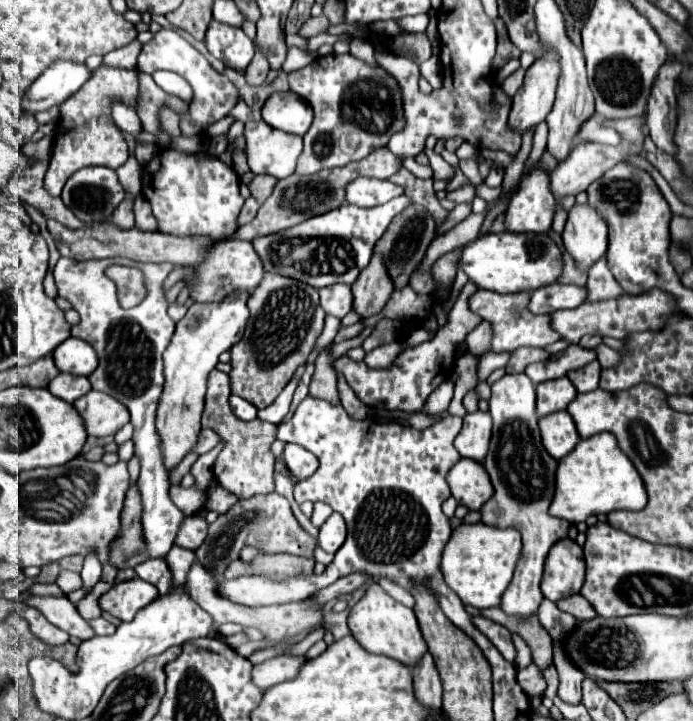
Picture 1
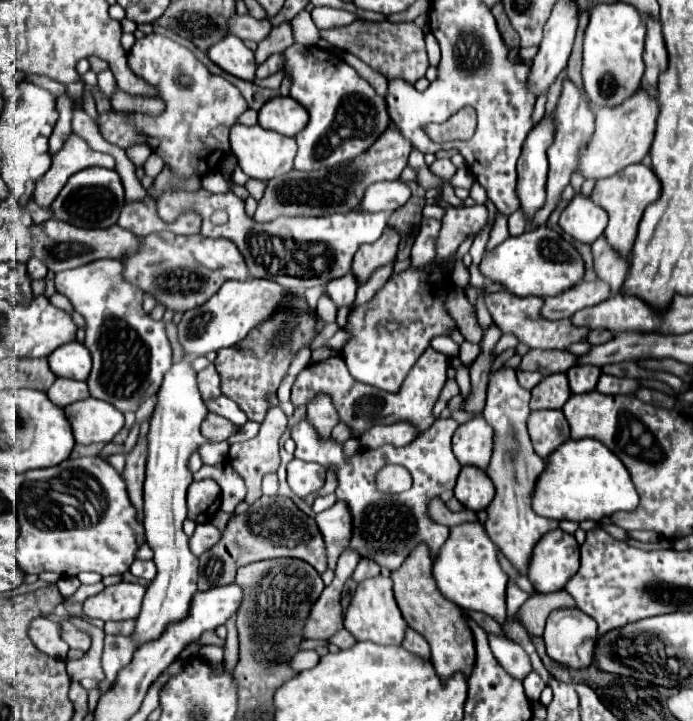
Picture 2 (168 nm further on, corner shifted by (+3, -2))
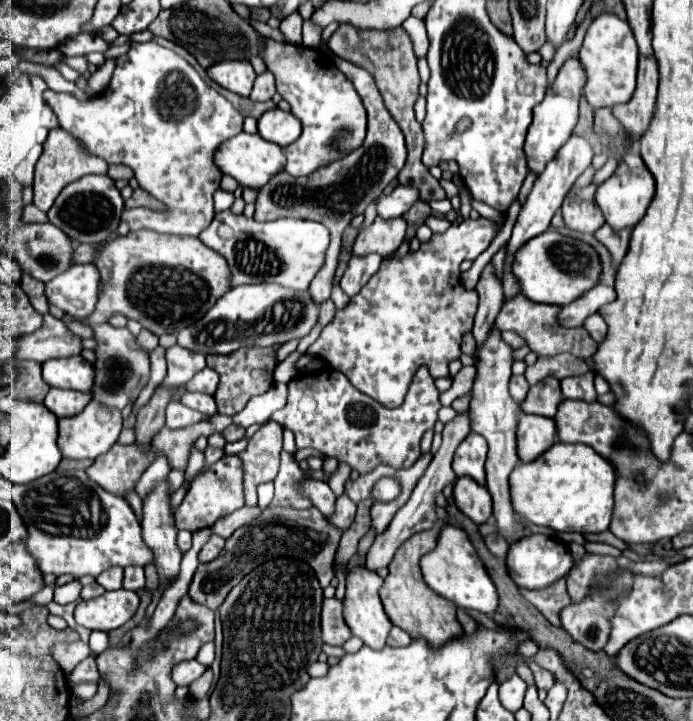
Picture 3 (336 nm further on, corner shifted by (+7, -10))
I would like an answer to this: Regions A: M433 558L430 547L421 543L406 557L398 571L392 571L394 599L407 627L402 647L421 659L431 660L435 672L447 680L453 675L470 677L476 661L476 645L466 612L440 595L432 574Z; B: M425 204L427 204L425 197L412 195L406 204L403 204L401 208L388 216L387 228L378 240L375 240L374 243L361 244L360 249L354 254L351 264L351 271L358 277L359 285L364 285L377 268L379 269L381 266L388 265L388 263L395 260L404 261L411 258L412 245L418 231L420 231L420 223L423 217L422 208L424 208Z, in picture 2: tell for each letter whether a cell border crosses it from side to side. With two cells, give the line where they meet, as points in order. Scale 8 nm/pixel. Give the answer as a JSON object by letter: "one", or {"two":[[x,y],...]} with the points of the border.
{"A":{"two":[[407,627],[415,629],[428,644],[429,659]]},"B":{"two":[[387,227],[389,226],[396,230],[400,237],[395,255],[396,259]]}}

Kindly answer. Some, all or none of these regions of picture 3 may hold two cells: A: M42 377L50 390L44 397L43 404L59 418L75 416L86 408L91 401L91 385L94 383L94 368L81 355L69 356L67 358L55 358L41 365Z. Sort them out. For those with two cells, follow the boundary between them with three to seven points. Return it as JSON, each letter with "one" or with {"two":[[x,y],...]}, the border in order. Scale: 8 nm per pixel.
{"A":{"two":[[50,387],[75,389],[88,393]]}}

